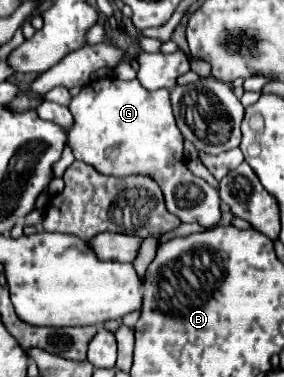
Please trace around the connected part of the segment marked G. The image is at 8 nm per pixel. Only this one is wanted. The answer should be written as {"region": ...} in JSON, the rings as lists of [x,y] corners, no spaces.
{"region":[[[104,77],[104,79],[94,79],[86,83],[82,91],[76,97],[72,97],[68,109],[74,117],[74,123],[68,129],[68,147],[72,149],[78,161],[92,165],[102,175],[114,175],[114,177],[148,175],[160,185],[164,199],[166,199],[166,209],[172,215],[176,215],[182,223],[198,223],[206,229],[212,225],[218,225],[220,221],[218,189],[210,187],[206,181],[192,175],[192,171],[186,167],[186,159],[182,157],[184,137],[180,135],[172,119],[172,107],[168,103],[168,89],[146,91],[138,79],[122,81],[118,77]]]}

